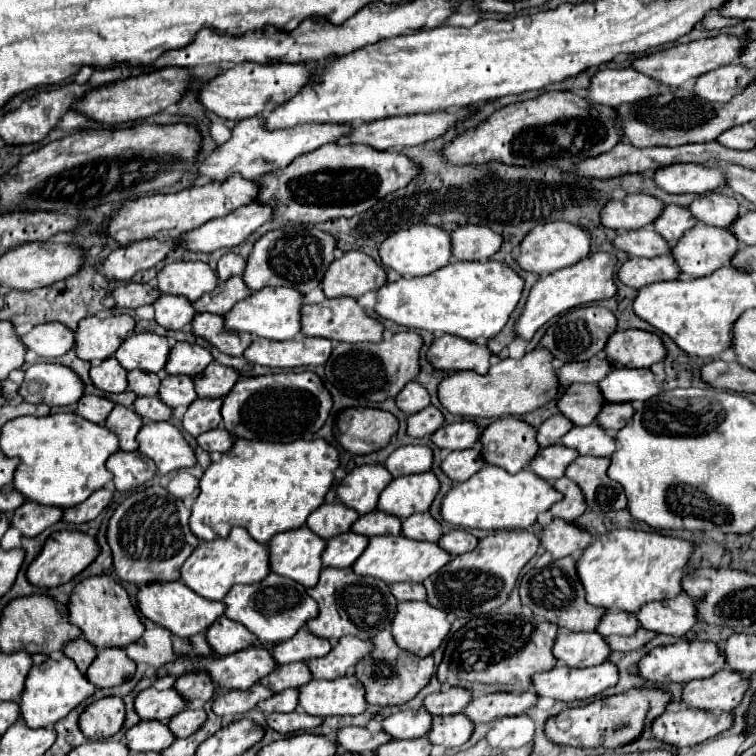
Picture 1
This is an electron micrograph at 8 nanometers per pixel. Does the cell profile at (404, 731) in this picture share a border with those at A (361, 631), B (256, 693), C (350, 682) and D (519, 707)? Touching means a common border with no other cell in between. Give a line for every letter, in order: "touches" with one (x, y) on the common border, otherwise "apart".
A: apart
B: apart
C: apart
D: apart

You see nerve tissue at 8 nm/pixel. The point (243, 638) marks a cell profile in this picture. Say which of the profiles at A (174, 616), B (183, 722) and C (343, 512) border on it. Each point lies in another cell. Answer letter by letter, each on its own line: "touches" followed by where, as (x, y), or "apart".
A: touches (213, 622)
B: apart
C: apart

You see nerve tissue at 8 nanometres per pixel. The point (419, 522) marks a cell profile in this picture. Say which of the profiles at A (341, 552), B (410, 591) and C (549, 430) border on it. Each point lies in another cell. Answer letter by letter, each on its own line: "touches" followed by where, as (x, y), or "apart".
A: apart
B: apart
C: apart

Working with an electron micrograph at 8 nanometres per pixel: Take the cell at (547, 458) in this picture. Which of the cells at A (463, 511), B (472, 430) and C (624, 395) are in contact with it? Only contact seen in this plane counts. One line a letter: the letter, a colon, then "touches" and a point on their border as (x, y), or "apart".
A: touches (540, 476)
B: apart
C: apart

